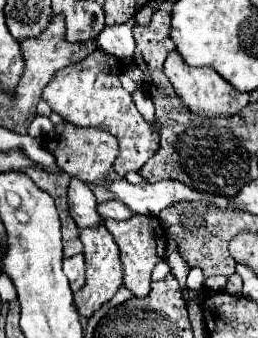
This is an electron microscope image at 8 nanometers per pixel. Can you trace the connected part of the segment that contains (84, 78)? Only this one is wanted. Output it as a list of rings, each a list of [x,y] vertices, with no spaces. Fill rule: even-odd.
[[[97,49],[83,61],[59,69],[49,81],[49,85],[43,89],[43,99],[65,121],[79,127],[97,127],[115,135],[121,153],[113,165],[113,171],[125,175],[143,167],[143,163],[159,149],[159,137],[153,133],[151,125],[141,117],[131,95],[121,87],[119,75],[121,61],[115,55]]]

